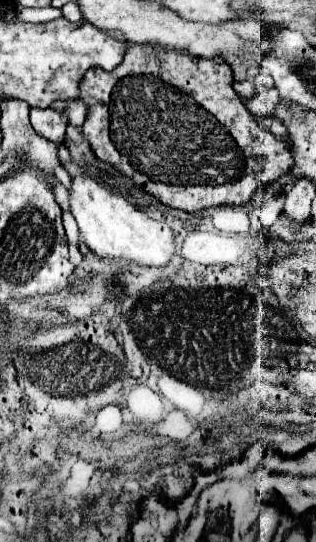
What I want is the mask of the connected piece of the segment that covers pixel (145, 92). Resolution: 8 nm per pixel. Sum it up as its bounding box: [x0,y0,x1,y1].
[81,44,293,212]

